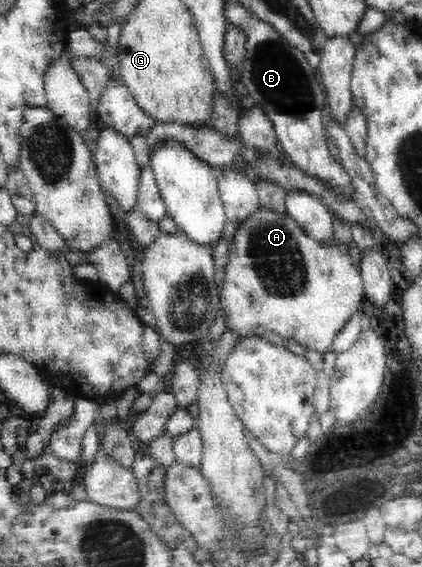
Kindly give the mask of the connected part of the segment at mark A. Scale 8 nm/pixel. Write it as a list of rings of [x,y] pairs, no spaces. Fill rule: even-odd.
[[[257,209],[257,213],[245,221],[243,225],[236,227],[232,245],[228,247],[228,262],[225,267],[225,277],[220,293],[220,307],[224,310],[224,319],[227,329],[235,332],[237,335],[249,336],[254,331],[255,328],[262,327],[269,330],[272,334],[280,335],[286,341],[291,339],[300,343],[303,347],[307,349],[315,349],[319,353],[324,354],[328,352],[335,339],[335,335],[339,333],[345,326],[346,323],[360,311],[360,306],[366,300],[364,297],[364,284],[361,276],[360,266],[355,264],[349,255],[348,248],[339,243],[336,239],[334,242],[330,243],[330,246],[319,246],[316,245],[315,240],[307,237],[307,234],[303,233],[303,230],[299,228],[299,225],[288,215],[280,215],[279,213],[274,213],[273,211],[268,211],[267,209]]]

